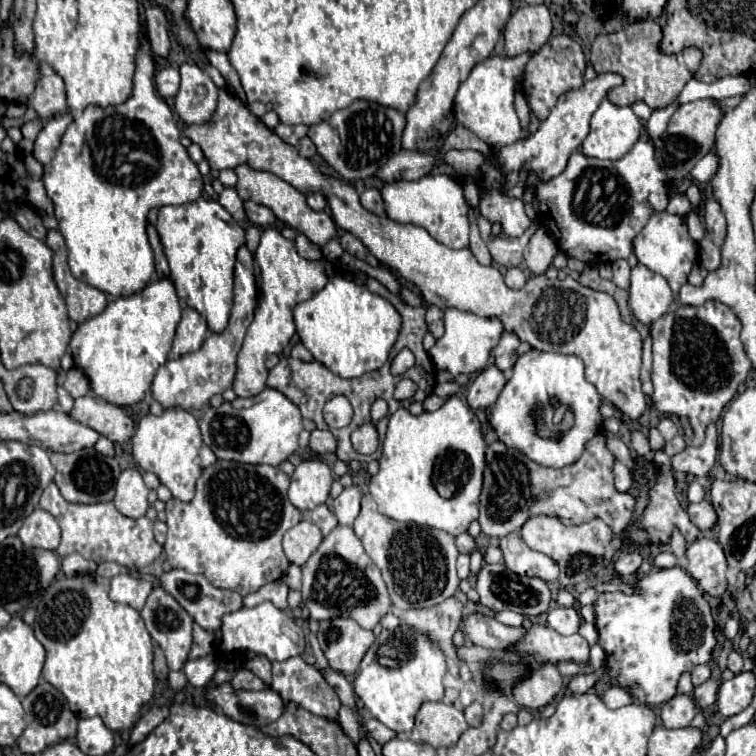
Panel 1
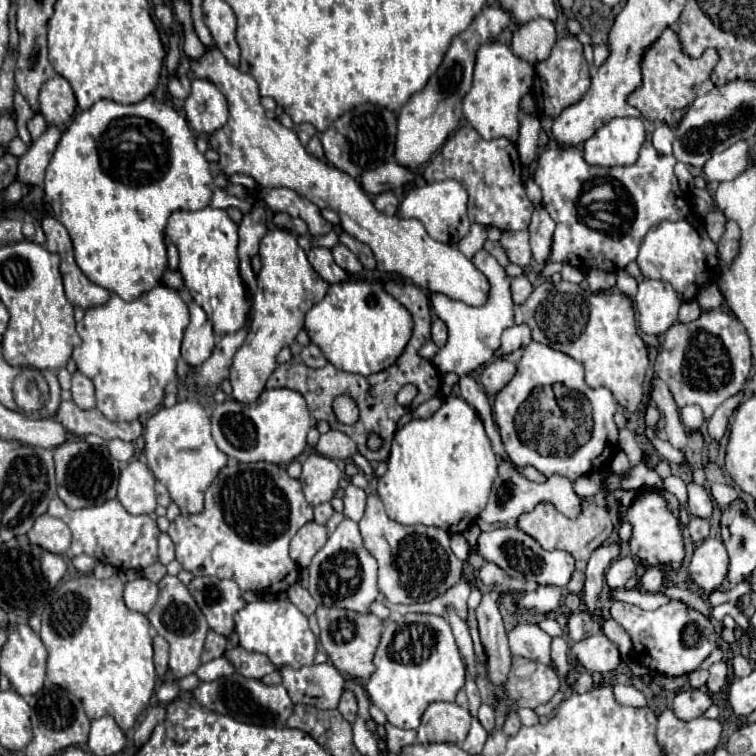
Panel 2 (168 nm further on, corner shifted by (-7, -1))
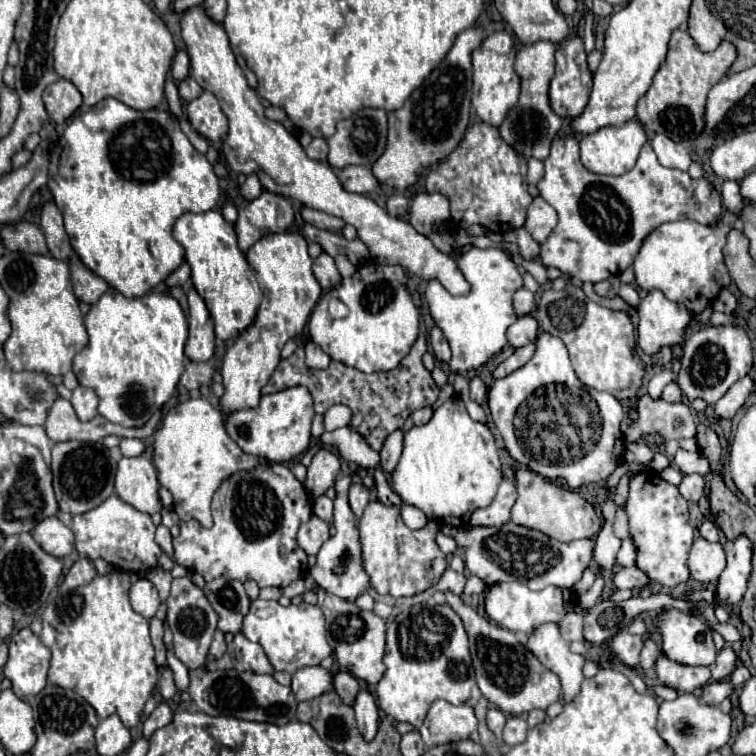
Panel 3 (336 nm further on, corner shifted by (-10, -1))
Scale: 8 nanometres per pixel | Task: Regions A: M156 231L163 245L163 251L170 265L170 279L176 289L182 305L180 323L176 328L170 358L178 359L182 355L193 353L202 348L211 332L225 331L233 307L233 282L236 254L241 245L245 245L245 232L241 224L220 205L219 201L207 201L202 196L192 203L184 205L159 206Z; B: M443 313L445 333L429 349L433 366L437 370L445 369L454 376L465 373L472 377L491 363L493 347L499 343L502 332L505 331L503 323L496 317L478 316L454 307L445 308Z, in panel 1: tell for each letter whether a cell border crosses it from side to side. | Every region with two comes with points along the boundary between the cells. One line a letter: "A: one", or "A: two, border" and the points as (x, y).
A: two, border (184, 305), (189, 305), (205, 321), (210, 332)
B: one

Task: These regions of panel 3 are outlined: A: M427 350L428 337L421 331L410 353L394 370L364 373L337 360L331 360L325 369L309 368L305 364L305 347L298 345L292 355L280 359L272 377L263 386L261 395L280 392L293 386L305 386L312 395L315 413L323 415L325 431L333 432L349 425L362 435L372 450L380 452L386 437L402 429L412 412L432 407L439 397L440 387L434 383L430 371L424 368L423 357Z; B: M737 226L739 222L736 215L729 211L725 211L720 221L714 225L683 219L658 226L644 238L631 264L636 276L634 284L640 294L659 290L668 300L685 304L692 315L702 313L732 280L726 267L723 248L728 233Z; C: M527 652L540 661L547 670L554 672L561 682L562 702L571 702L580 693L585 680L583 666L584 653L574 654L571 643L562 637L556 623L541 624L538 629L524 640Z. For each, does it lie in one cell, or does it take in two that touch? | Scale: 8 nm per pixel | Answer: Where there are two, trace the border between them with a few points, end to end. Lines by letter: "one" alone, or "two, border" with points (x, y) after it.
A: two, border (322, 414), (334, 403), (343, 403), (351, 411), (349, 425)
B: one
C: one

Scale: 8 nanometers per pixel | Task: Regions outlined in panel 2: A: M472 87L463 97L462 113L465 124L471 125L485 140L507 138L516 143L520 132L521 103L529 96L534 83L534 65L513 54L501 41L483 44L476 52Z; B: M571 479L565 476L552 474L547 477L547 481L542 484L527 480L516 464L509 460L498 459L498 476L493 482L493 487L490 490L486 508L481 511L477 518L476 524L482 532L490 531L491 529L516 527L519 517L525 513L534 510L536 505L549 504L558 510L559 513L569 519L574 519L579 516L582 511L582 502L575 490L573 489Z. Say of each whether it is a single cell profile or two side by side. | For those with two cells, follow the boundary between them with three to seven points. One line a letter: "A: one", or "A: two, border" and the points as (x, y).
A: one
B: one

